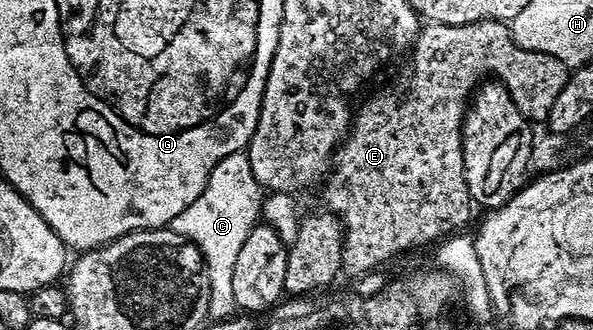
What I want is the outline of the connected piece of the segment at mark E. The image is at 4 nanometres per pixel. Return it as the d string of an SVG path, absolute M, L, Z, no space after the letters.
M481 20L473 24L461 24L460 26L446 26L445 24L437 24L436 22L424 25L420 29L419 35L415 37L415 45L409 51L409 59L411 58L411 79L407 82L407 91L404 92L403 98L398 98L395 94L387 94L384 98L375 98L368 104L364 110L356 109L351 119L350 127L347 131L346 138L335 148L334 155L331 159L330 171L322 183L323 202L330 213L338 216L343 224L345 231L343 235L343 269L344 275L348 274L351 280L358 280L364 275L378 271L382 262L387 262L390 258L395 258L398 254L403 254L406 250L415 250L418 246L427 246L438 243L440 240L447 238L456 232L462 231L463 226L471 218L471 210L473 211L473 203L471 201L471 193L467 187L467 181L463 175L463 115L469 105L469 99L474 95L477 87L488 76L494 76L509 92L509 96L513 100L513 104L517 104L517 108L532 123L546 123L547 117L553 102L560 95L562 88L565 87L569 68L565 64L561 64L561 60L557 60L548 54L541 52L533 52L521 48L511 38L511 32L508 23L494 22L493 20Z

